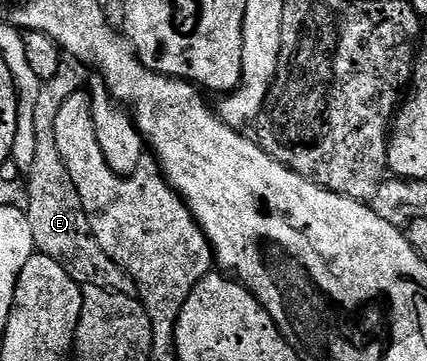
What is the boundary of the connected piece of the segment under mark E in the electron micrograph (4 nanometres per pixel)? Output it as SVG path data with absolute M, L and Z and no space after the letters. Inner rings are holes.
M64 67L53 75L53 79L43 82L41 95L37 95L37 112L34 124L37 126L37 156L33 158L31 172L26 174L27 205L25 212L29 219L29 227L33 227L33 239L38 252L57 259L69 271L69 275L80 286L96 285L102 289L112 289L121 295L136 296L135 281L126 269L122 269L116 261L109 259L91 233L91 224L87 212L83 210L81 195L77 195L77 187L73 187L73 179L61 159L61 151L57 151L57 135L55 124L57 114L61 111L61 103L69 99L69 95L80 92L79 77L70 67Z

